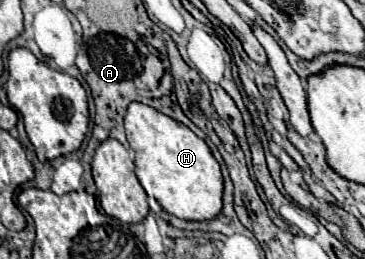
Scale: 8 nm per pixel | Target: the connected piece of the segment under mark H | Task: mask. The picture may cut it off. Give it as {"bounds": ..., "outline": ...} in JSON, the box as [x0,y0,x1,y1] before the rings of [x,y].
{"bounds":[125,103,223,221],"outline":[[[131,103],[125,115],[125,131],[129,147],[135,151],[135,167],[137,177],[147,195],[153,195],[157,203],[167,211],[169,215],[175,215],[185,221],[211,221],[219,215],[223,207],[223,177],[217,159],[213,157],[207,143],[197,137],[189,127],[183,123],[159,113],[153,107],[147,107],[143,103]]]}

